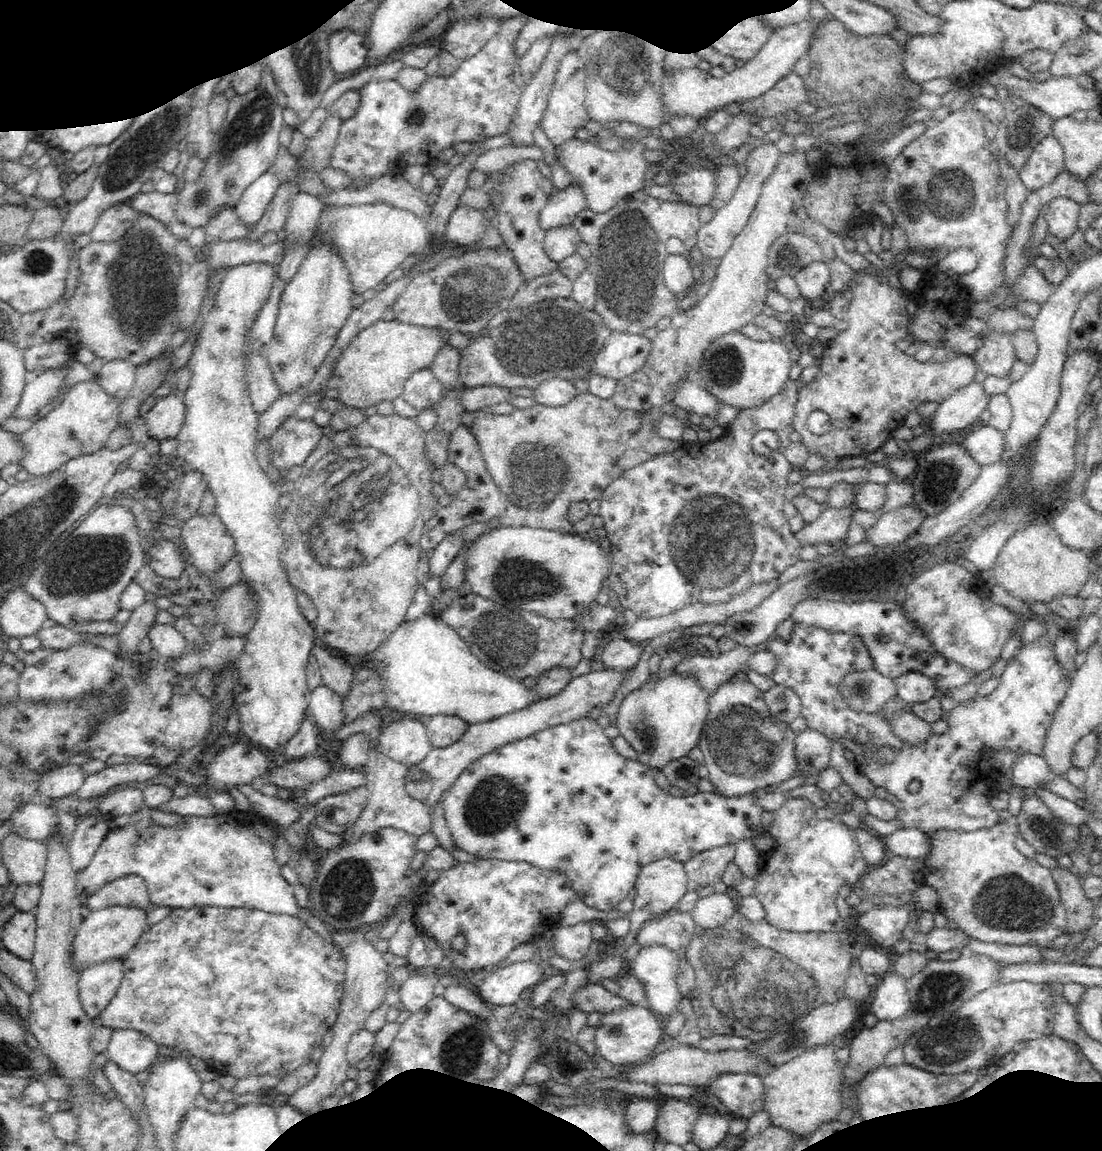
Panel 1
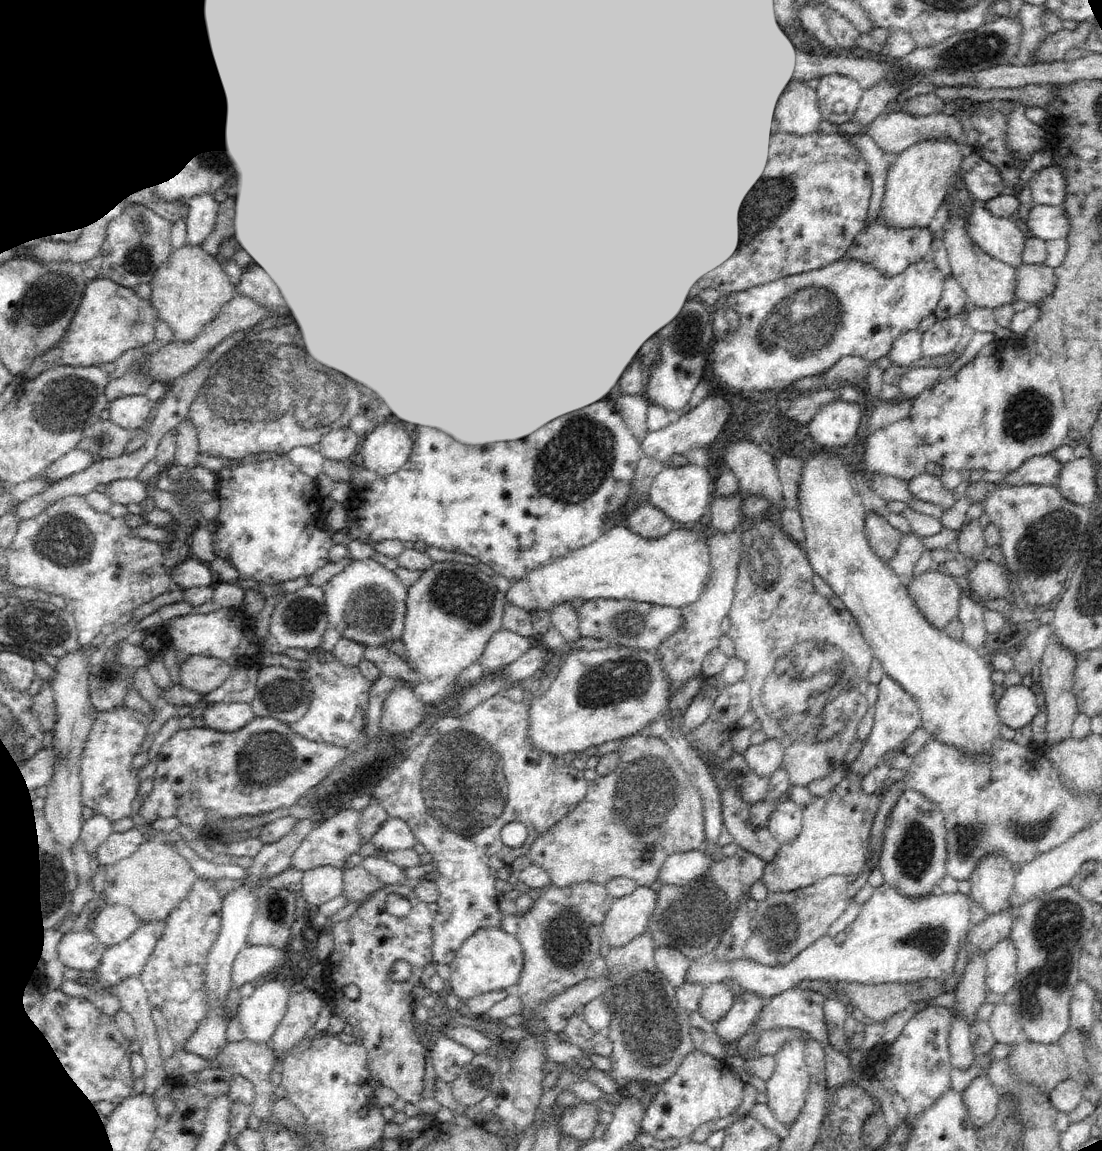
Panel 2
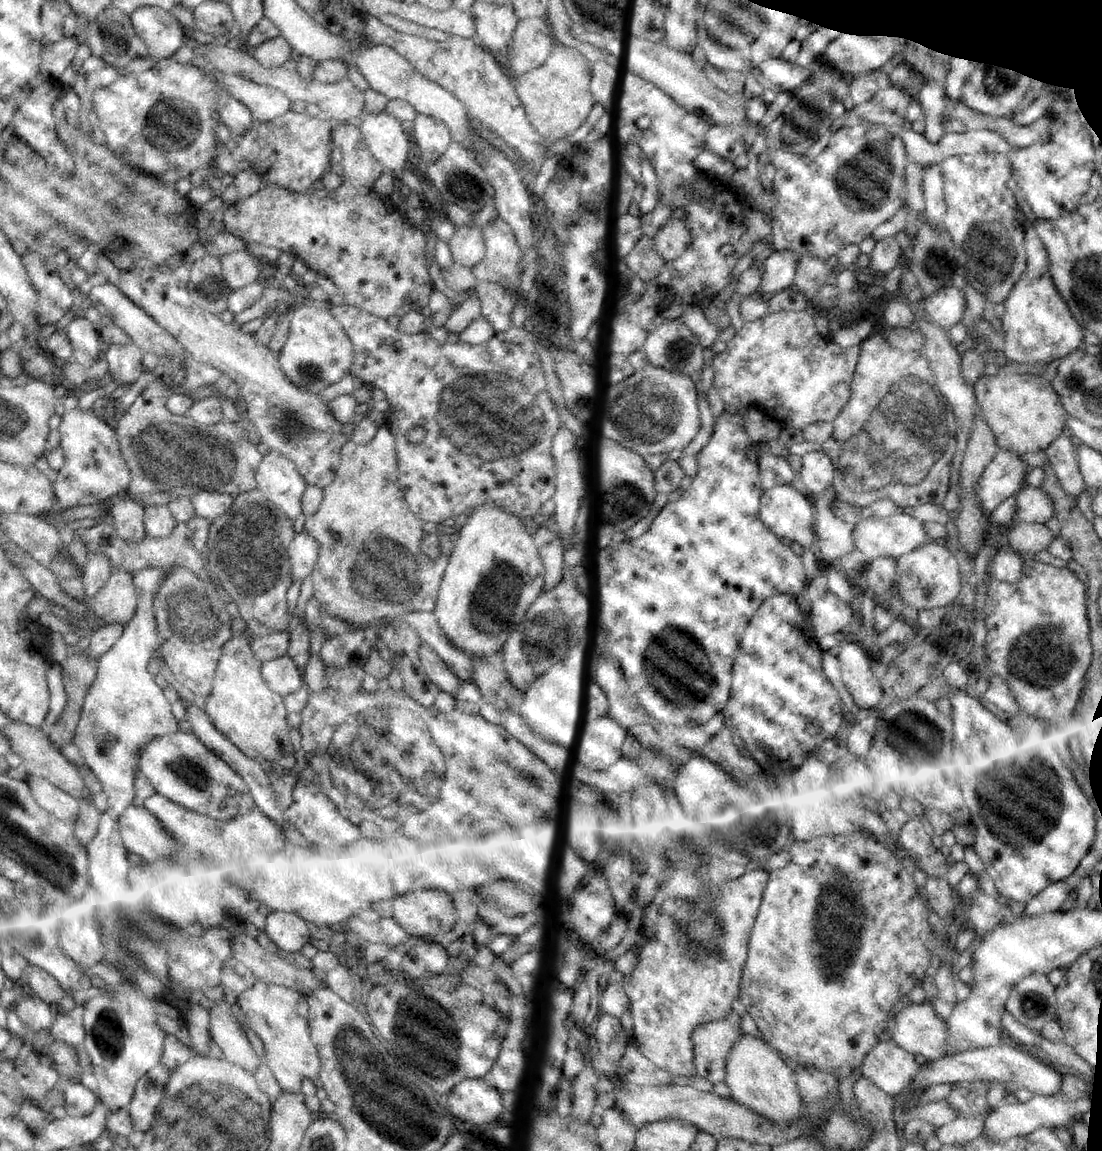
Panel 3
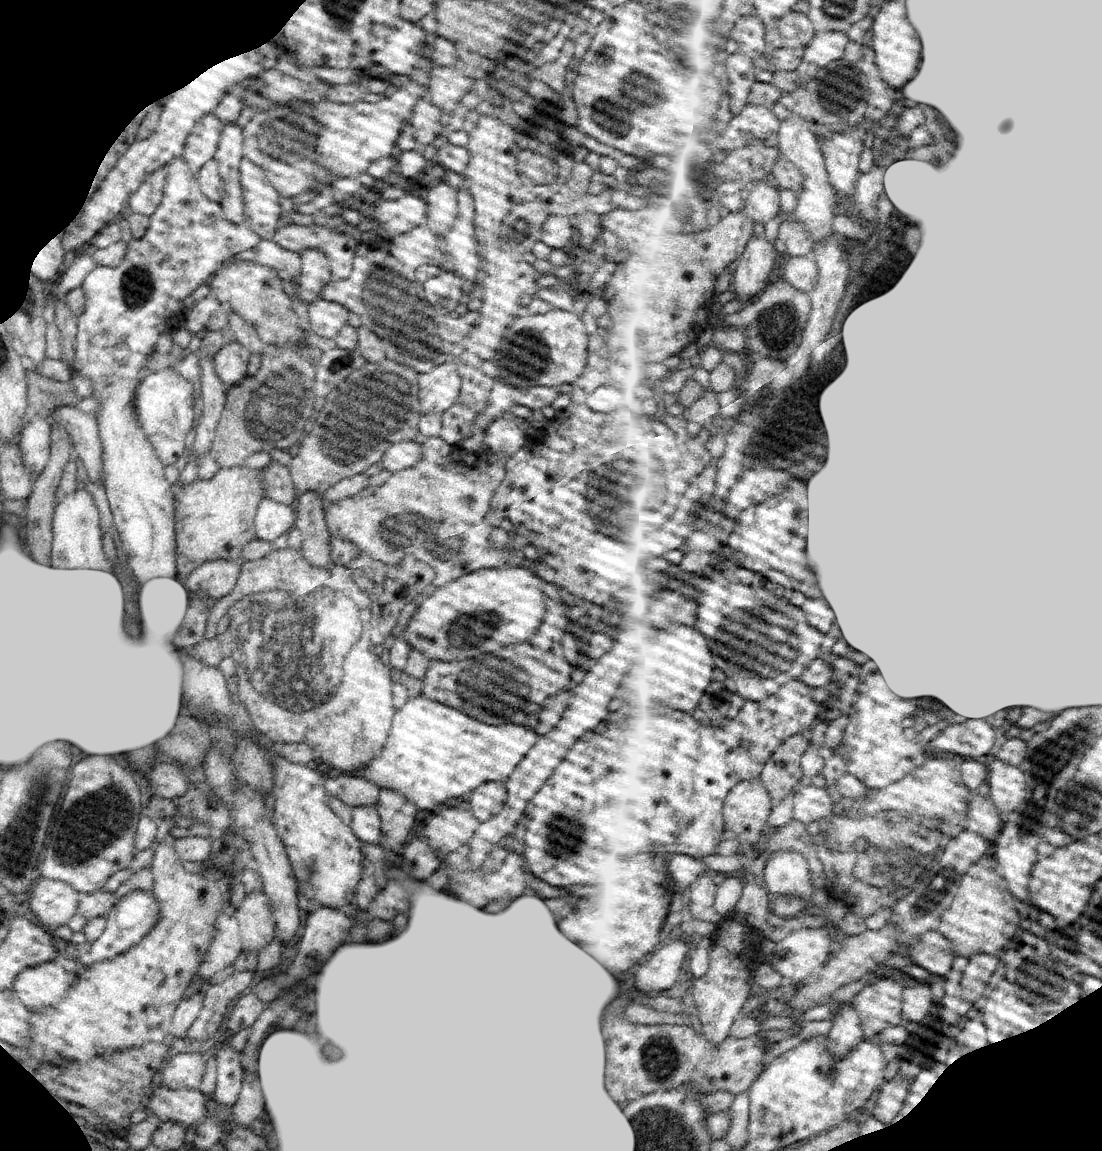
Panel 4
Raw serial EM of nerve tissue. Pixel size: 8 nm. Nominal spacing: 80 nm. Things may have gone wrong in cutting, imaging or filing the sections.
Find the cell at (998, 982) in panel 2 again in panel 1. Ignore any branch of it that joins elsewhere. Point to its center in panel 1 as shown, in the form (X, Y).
(252, 205)

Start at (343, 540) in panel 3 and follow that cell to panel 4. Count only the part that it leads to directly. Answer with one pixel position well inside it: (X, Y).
(417, 523)

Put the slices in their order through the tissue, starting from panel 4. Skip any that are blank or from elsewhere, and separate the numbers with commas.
4, 1, 3, 2

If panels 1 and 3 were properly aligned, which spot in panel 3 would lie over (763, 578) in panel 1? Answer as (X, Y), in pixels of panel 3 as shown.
(537, 372)

